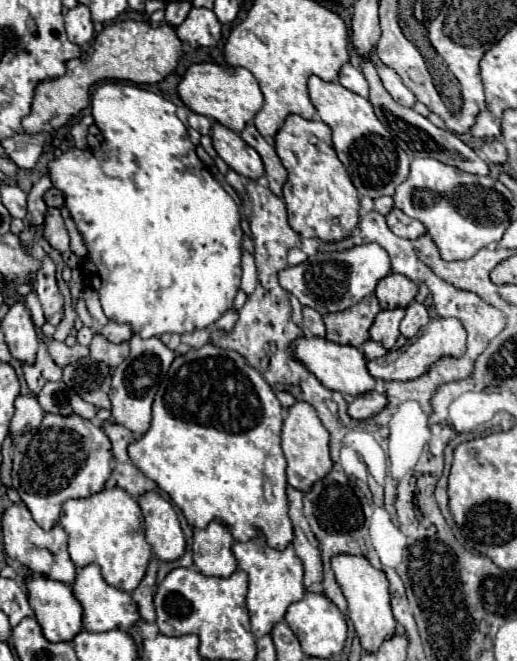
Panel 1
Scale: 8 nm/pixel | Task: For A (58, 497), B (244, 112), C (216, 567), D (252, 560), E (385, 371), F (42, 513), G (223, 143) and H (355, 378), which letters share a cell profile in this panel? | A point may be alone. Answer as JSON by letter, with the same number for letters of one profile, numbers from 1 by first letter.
{"A":1,"B":2,"C":3,"D":4,"E":5,"F":1,"G":6,"H":7}

